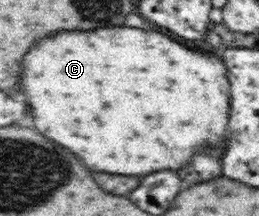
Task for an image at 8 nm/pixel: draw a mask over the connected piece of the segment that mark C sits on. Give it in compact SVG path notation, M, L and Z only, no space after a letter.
M103 27L103 29L93 29L93 31L59 31L53 37L45 37L39 43L35 43L29 49L29 53L23 57L21 83L23 83L25 101L29 105L29 117L41 135L67 147L93 171L117 173L117 175L147 175L159 169L179 169L187 165L187 161L201 147L217 145L223 141L223 137L228 133L227 117L230 115L229 83L225 73L227 73L227 68L219 57L187 49L163 33L143 31L135 27Z

